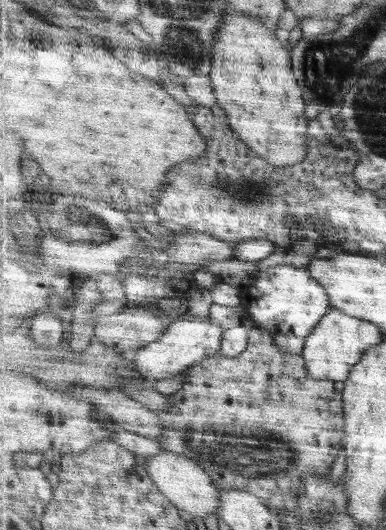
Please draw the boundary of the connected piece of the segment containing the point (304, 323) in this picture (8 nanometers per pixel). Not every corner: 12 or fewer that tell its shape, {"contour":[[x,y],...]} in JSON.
{"contour":[[307,266],[241,289],[253,326],[306,339],[334,307]]}

